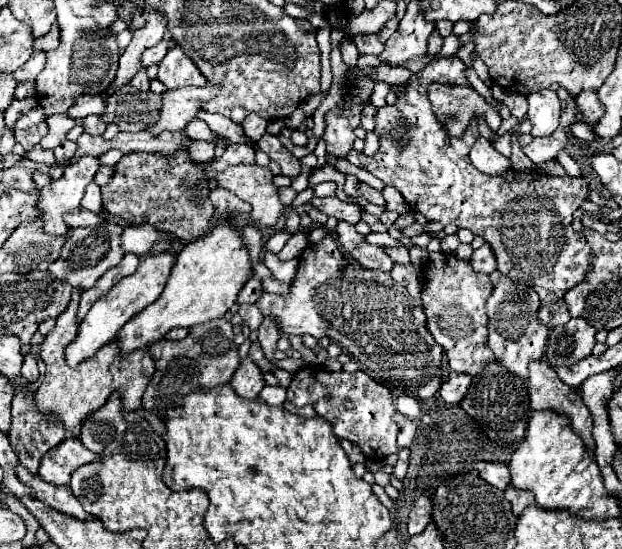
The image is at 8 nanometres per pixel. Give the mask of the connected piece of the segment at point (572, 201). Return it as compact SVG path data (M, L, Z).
M441 57L415 73L407 91L393 105L385 105L375 113L379 151L373 157L351 151L347 161L357 167L367 167L385 185L395 185L411 209L425 215L427 221L441 225L453 223L481 235L491 245L501 275L512 281L515 281L513 275L520 277L518 280L523 275L533 275L532 284L541 305L557 303L565 291L585 279L589 259L593 259L593 251L589 251L583 233L575 233L571 227L573 213L587 199L587 179L553 177L541 171L521 173L513 169L489 177L477 171L469 161L469 149L479 137L477 121L471 119L461 139L449 139L431 113L427 99L427 85L431 83L455 83L451 81L455 77L461 77L461 83L469 83L465 69L459 57Z

